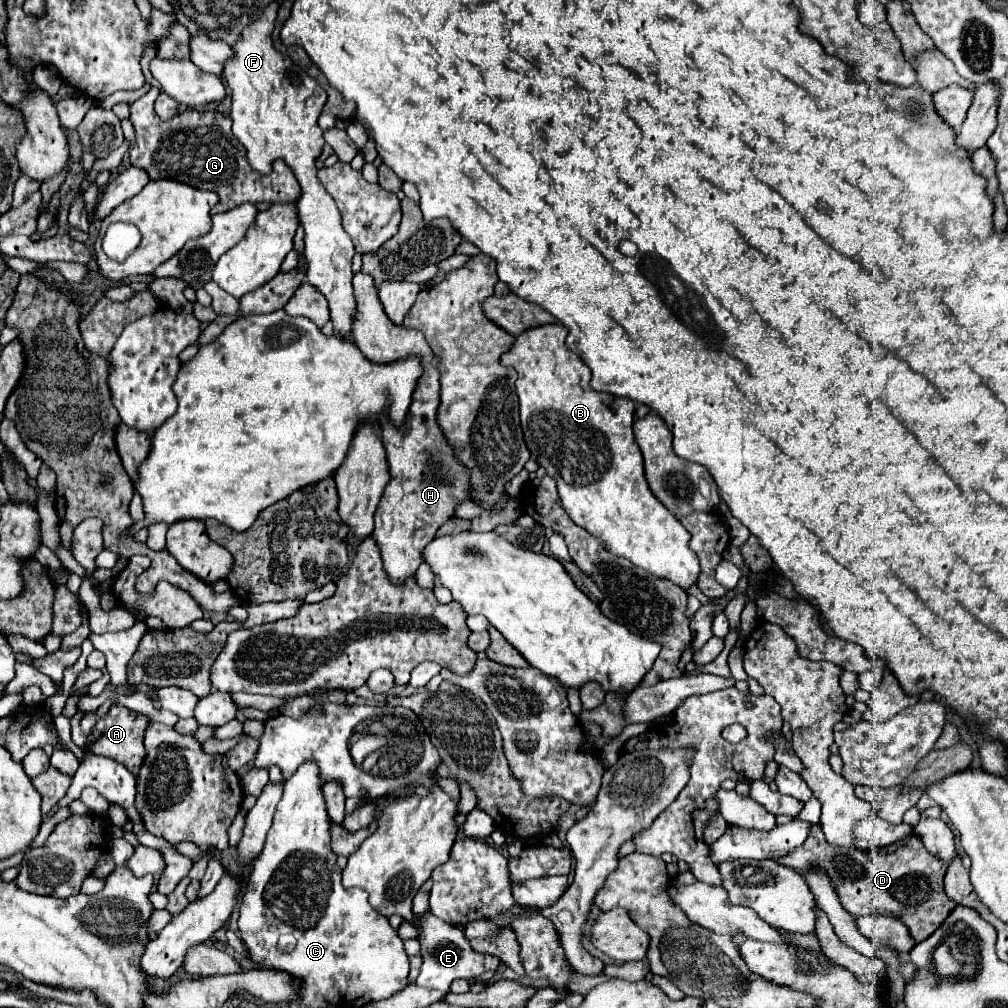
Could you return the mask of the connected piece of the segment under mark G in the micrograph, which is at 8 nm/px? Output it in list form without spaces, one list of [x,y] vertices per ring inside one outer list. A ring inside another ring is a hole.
[[[149,89],[141,99],[129,105],[129,119],[135,127],[135,143],[129,151],[129,161],[133,167],[147,171],[151,181],[173,179],[201,191],[217,193],[219,203],[211,209],[211,213],[229,211],[241,203],[283,203],[299,199],[301,187],[283,159],[273,163],[273,171],[269,175],[255,171],[247,163],[245,147],[231,133],[229,113],[215,109],[187,109],[185,113],[163,121],[153,109],[155,99],[157,89]]]

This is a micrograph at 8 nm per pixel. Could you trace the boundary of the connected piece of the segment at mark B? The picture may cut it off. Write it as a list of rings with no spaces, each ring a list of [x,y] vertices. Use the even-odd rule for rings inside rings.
[[[557,323],[531,327],[517,335],[511,349],[501,357],[501,365],[513,367],[519,375],[517,397],[521,405],[521,427],[531,457],[557,481],[561,505],[579,527],[599,537],[611,553],[687,591],[691,585],[697,585],[701,573],[699,559],[689,549],[689,531],[651,495],[643,479],[643,457],[633,437],[633,401],[591,389],[589,367],[565,347],[567,333],[569,329]]]

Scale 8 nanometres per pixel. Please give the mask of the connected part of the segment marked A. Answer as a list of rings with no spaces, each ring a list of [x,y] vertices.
[[[123,705],[115,707],[115,711],[107,711],[91,729],[91,735],[87,737],[87,751],[93,755],[103,755],[109,759],[119,761],[121,765],[125,765],[133,775],[139,773],[141,763],[145,759],[145,747],[143,747],[143,735],[147,731],[149,725],[149,715],[131,711]]]

